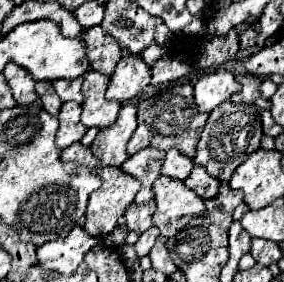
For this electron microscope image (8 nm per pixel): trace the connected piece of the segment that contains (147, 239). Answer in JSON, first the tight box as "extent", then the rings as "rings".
{"extent":[133,226,159,264],"rings":[[[151,226],[149,230],[145,230],[141,236],[139,236],[139,240],[133,244],[133,248],[135,248],[135,252],[137,252],[137,264],[139,264],[139,258],[143,258],[143,256],[147,256],[149,252],[151,252],[151,248],[153,248],[153,242],[157,242],[157,238],[159,238],[159,230],[155,228],[155,226]]]}

